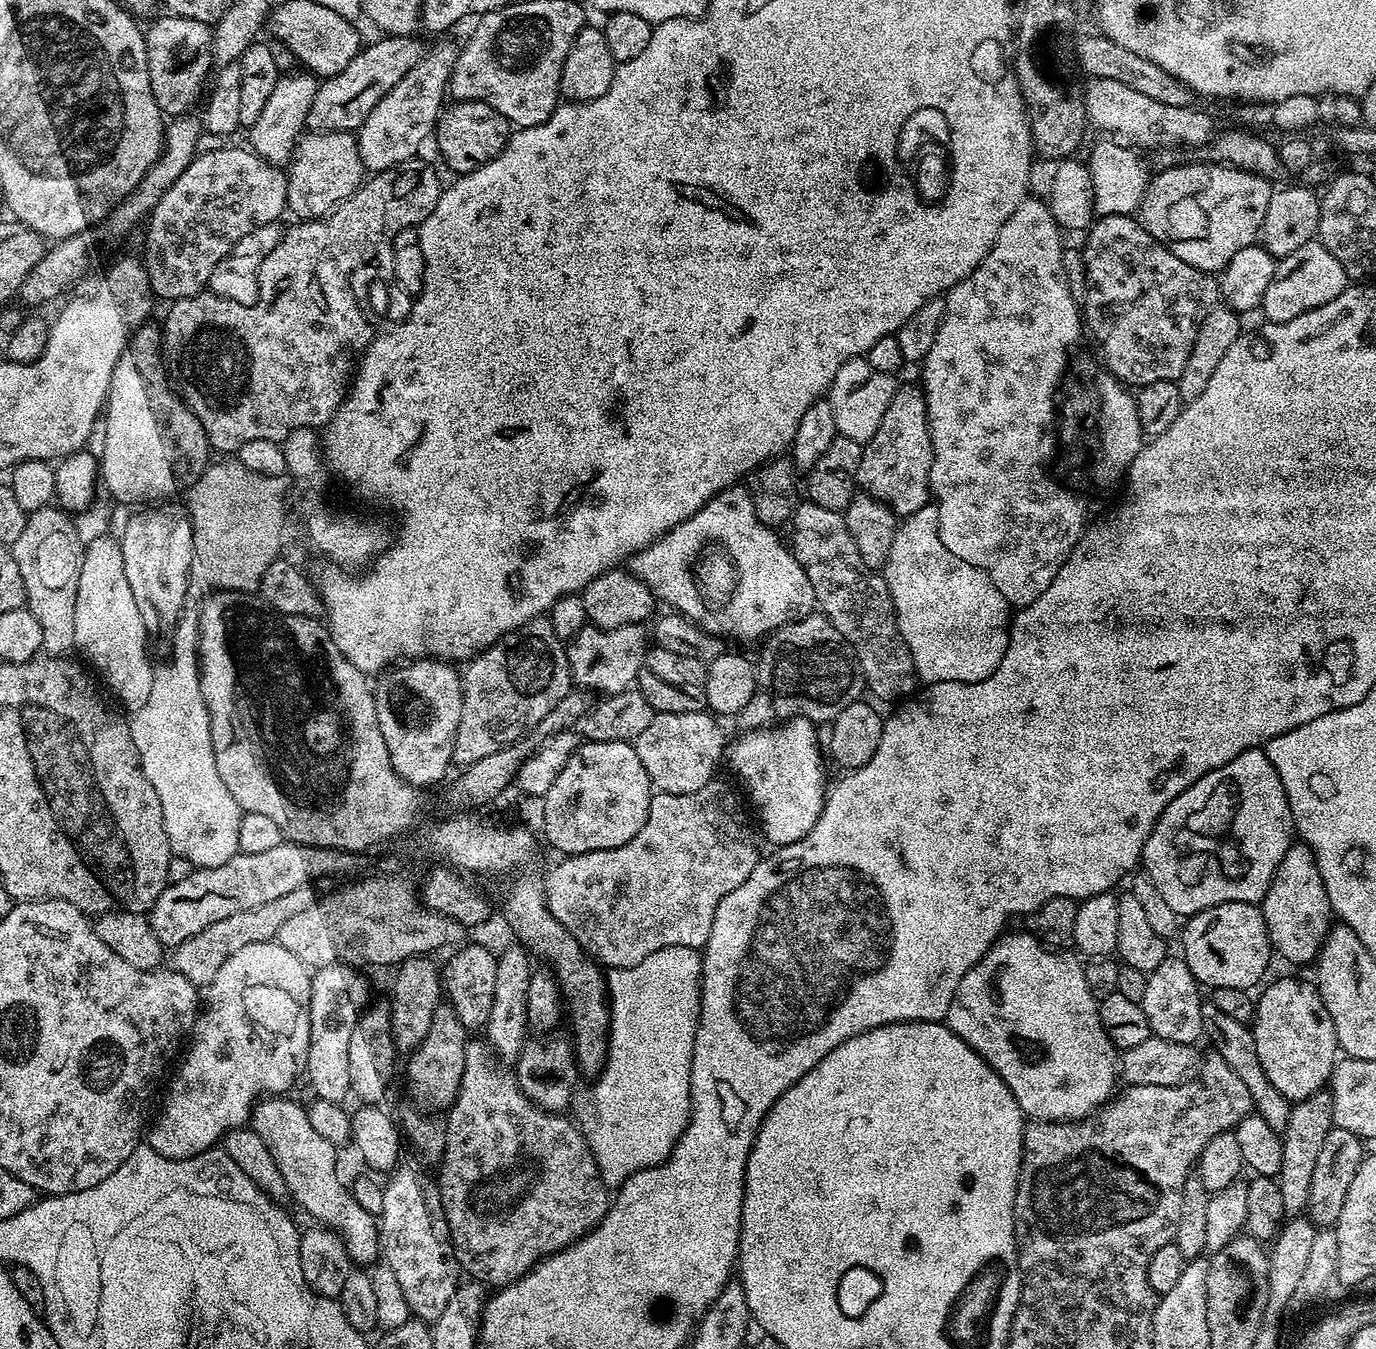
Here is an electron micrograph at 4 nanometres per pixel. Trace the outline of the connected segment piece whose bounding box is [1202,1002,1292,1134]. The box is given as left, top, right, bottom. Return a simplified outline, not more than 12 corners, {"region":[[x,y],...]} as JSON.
{"region":[[1211,1002],[1211,1047],[1246,1082],[1253,1109],[1277,1134],[1292,1104],[1266,1078],[1251,1027]]}

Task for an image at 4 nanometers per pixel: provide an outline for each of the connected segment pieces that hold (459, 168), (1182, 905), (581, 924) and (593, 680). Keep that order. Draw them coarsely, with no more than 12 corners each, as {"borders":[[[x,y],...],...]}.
{"borders":[[[481,100],[441,111],[434,141],[452,174],[486,166],[508,119]],[[1260,748],[1198,778],[1140,859],[1170,910],[1259,905],[1293,842]],[[719,779],[656,792],[624,876],[552,876],[608,968],[703,949],[762,858]],[[644,624],[586,626],[567,641],[572,683],[613,696],[636,684]]]}

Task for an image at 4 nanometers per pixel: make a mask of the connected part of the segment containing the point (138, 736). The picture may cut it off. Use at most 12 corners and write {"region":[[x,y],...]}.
{"region":[[200,617],[128,720],[173,853],[239,852],[243,813],[214,762]]}

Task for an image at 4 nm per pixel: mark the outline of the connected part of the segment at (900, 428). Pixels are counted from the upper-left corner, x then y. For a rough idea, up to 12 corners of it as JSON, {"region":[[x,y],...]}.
{"region":[[897,387],[863,445],[859,491],[907,518],[930,502],[919,387]]}

